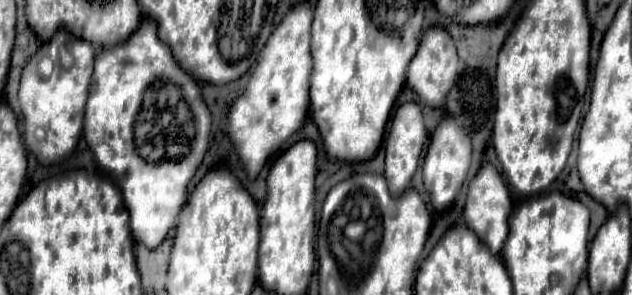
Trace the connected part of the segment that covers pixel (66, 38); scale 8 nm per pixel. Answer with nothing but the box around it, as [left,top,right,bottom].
[18,29,96,165]

